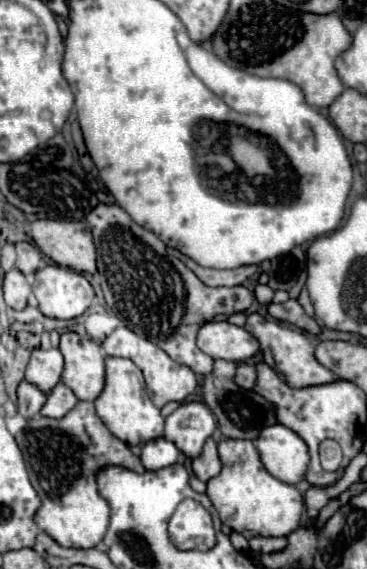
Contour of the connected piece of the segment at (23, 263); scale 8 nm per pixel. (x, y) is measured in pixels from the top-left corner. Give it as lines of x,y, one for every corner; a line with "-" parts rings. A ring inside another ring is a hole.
22,241
22,243
16,243
16,253
18,253
16,269
20,269
24,275
32,277
32,273
42,265
40,249
34,243

